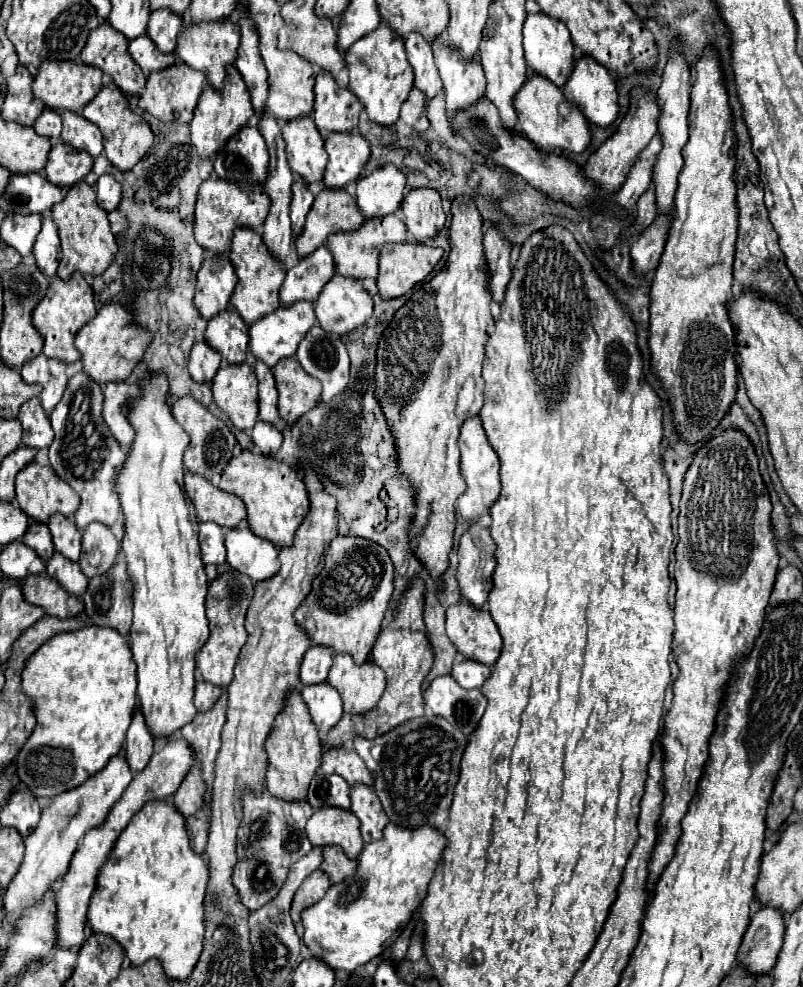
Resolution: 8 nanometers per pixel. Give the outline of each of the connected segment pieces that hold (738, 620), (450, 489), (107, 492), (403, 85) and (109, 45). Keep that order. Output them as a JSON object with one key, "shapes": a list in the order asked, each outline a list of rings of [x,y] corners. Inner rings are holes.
{"shapes":[[[[736,426],[732,428],[726,428],[722,434],[714,436],[710,442],[706,442],[704,448],[700,448],[696,454],[694,454],[694,462],[690,464],[688,472],[686,472],[686,478],[684,478],[684,492],[682,492],[682,500],[680,500],[680,516],[678,516],[678,546],[676,546],[676,570],[674,570],[674,578],[676,578],[676,584],[678,584],[678,590],[676,590],[676,606],[674,606],[674,624],[676,624],[676,630],[674,630],[674,642],[672,642],[672,650],[674,650],[674,658],[676,658],[676,664],[678,664],[678,676],[676,680],[672,682],[672,706],[670,710],[666,712],[664,716],[664,734],[662,734],[662,742],[664,742],[664,776],[666,776],[666,796],[664,796],[664,812],[662,812],[662,818],[658,822],[658,830],[660,830],[660,838],[658,838],[658,844],[656,844],[656,850],[652,852],[652,882],[656,884],[658,876],[662,874],[662,870],[666,868],[666,864],[670,862],[672,854],[674,854],[674,848],[676,848],[676,842],[680,838],[680,820],[684,818],[686,810],[688,810],[688,802],[692,800],[692,794],[696,794],[696,782],[700,780],[700,774],[704,772],[704,762],[708,760],[708,738],[712,736],[712,726],[714,726],[714,718],[716,718],[716,710],[720,708],[720,694],[728,682],[728,678],[732,678],[732,664],[736,662],[736,658],[740,654],[746,654],[750,648],[752,648],[752,642],[756,640],[756,634],[760,634],[760,626],[764,622],[764,614],[766,614],[766,606],[770,602],[770,594],[772,594],[772,588],[774,588],[774,580],[776,580],[776,572],[778,572],[778,562],[780,562],[780,556],[778,556],[778,540],[774,536],[774,526],[772,526],[772,502],[770,502],[770,496],[768,496],[768,490],[766,490],[766,484],[760,476],[760,470],[758,470],[758,456],[756,456],[756,450],[754,450],[754,444],[750,442],[750,438]]],[[[454,198],[450,256],[444,272],[438,272],[430,282],[414,288],[412,296],[394,314],[388,330],[378,342],[376,396],[396,438],[400,472],[414,480],[412,486],[418,498],[410,546],[434,578],[448,568],[448,552],[452,550],[456,526],[456,500],[462,518],[476,522],[500,496],[500,460],[484,434],[480,416],[476,416],[484,402],[484,344],[494,322],[490,314],[492,292],[484,258],[482,228],[484,222],[476,202]],[[470,376],[472,390],[468,388],[468,410],[464,410],[458,406],[460,392]]],[[[84,372],[70,378],[64,398],[52,412],[52,428],[54,442],[50,446],[50,464],[54,472],[68,482],[82,498],[80,508],[74,514],[78,530],[86,530],[88,524],[100,522],[104,526],[114,526],[120,516],[120,502],[112,492],[114,466],[124,462],[126,452],[120,450],[116,438],[108,434],[108,426],[102,420],[102,390],[96,382],[92,382]]],[[[382,22],[374,32],[356,40],[346,52],[344,60],[350,68],[350,84],[348,88],[362,100],[370,120],[376,124],[394,124],[400,114],[402,102],[408,98],[408,92],[414,84],[412,66],[408,64],[404,52],[404,38],[396,34],[386,22]]],[[[102,22],[92,30],[84,50],[80,52],[80,60],[108,74],[124,94],[136,94],[146,84],[144,72],[128,54],[128,38],[108,22]]]]}

